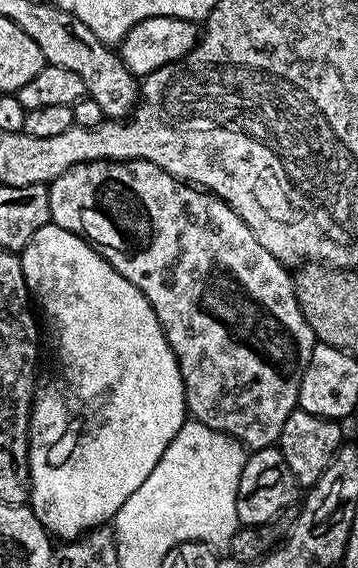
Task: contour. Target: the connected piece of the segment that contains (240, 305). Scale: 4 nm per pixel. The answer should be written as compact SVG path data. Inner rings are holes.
M94 160L73 166L52 180L47 193L49 194L49 210L51 223L82 236L88 244L98 248L101 255L111 265L133 282L141 294L153 306L157 318L163 327L165 338L173 350L179 363L181 378L187 395L187 410L190 419L201 422L213 430L223 432L234 440L240 440L248 449L270 448L278 441L281 426L285 426L285 418L296 411L301 390L301 378L309 366L309 358L317 343L309 322L301 314L301 306L295 297L295 285L290 271L277 259L257 238L253 238L253 230L241 222L241 218L220 196L213 196L201 188L184 184L182 180L173 178L165 170L153 166L153 162L144 160Z

